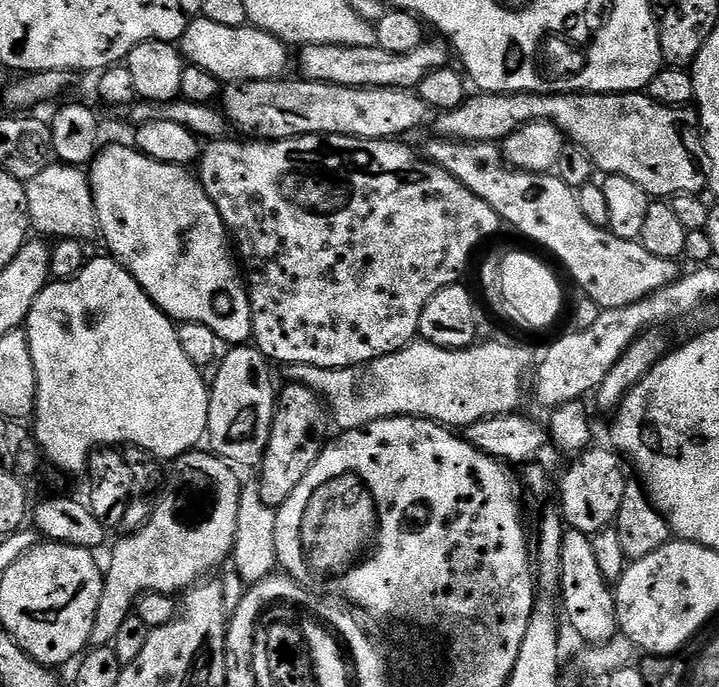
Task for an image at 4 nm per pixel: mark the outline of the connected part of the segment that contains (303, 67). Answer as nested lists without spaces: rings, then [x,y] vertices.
[[[429,39],[420,44],[418,50],[410,54],[390,54],[390,50],[374,48],[350,48],[346,46],[310,46],[303,45],[300,52],[299,75],[306,80],[317,80],[323,84],[346,86],[350,90],[361,88],[406,88],[419,89],[422,78],[439,68],[449,67],[450,48],[443,39]]]

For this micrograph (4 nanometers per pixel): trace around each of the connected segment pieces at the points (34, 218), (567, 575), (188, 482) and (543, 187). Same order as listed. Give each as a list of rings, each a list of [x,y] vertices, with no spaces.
[[[50,162],[45,170],[42,170],[37,177],[25,181],[24,185],[24,193],[27,196],[29,227],[37,235],[81,242],[88,242],[88,239],[97,237],[99,224],[97,222],[96,203],[93,200],[91,179],[83,169],[76,168],[71,164]]]
[[[571,530],[565,531],[564,537],[562,538],[562,548],[561,548],[561,580],[560,587],[558,591],[559,599],[564,599],[564,614],[562,610],[562,616],[565,620],[568,619],[568,624],[585,640],[585,645],[588,646],[599,646],[602,644],[608,644],[610,641],[615,639],[618,635],[618,625],[616,622],[616,594],[613,588],[613,585],[606,578],[602,578],[602,570],[598,567],[598,558],[594,558],[594,546],[589,536],[585,532],[574,532]]]
[[[193,450],[177,456],[171,461],[170,471],[162,495],[156,505],[156,511],[138,531],[125,535],[125,540],[116,544],[112,552],[112,561],[106,564],[104,589],[98,606],[98,614],[94,614],[94,630],[88,639],[92,648],[106,648],[118,638],[118,629],[134,609],[141,596],[148,593],[172,596],[180,592],[184,594],[193,586],[205,579],[207,572],[212,572],[220,563],[227,561],[235,546],[235,535],[238,529],[238,510],[242,481],[236,477],[237,469],[227,460],[221,460],[211,451]]]
[[[432,138],[422,152],[431,164],[442,166],[442,170],[454,174],[466,190],[482,198],[507,227],[509,224],[517,228],[526,239],[553,252],[597,309],[621,308],[642,302],[642,298],[670,286],[682,275],[677,261],[654,258],[639,240],[618,238],[607,228],[589,222],[578,206],[576,192],[556,174],[513,170],[505,160],[500,144],[461,144],[459,140]]]

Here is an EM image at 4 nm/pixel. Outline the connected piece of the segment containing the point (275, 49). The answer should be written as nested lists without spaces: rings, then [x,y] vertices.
[[[202,15],[192,20],[190,26],[186,26],[179,38],[178,47],[188,64],[210,70],[210,74],[214,74],[214,78],[218,78],[225,85],[281,79],[287,73],[284,71],[288,68],[290,52],[289,45],[283,44],[260,28],[218,26],[218,22],[210,22]]]

